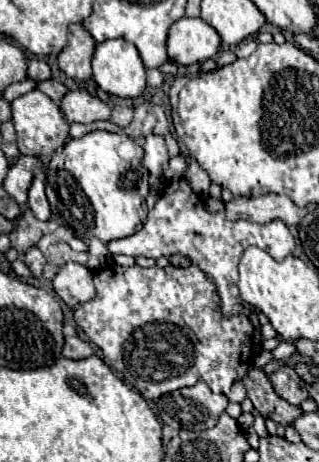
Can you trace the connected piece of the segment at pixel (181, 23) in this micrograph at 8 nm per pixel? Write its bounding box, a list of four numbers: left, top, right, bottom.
[167,18,221,64]

